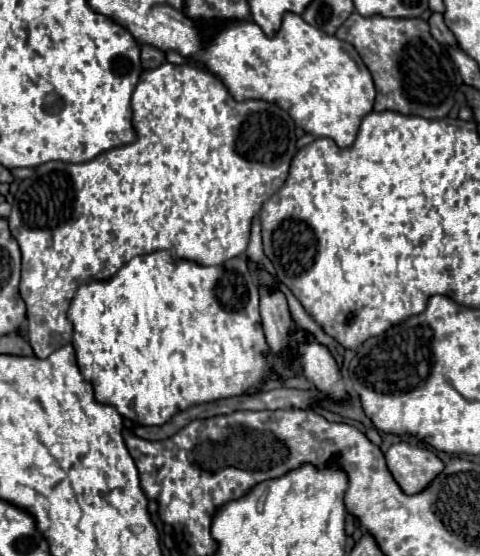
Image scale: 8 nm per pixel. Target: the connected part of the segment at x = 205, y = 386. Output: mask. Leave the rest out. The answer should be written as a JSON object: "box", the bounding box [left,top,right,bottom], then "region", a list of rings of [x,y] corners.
{"box":[68,250,268,426],"region":[[[158,250],[152,254],[136,256],[128,264],[124,264],[112,278],[108,280],[90,280],[88,284],[82,282],[70,302],[68,308],[68,320],[74,326],[74,338],[72,346],[74,350],[78,348],[78,368],[80,374],[92,384],[94,398],[102,404],[114,406],[120,416],[140,424],[140,426],[162,426],[168,422],[176,412],[186,410],[196,404],[206,404],[214,402],[220,398],[230,398],[230,396],[240,396],[248,388],[260,388],[262,380],[268,380],[268,360],[264,358],[264,352],[268,350],[262,324],[260,324],[260,312],[258,312],[258,284],[254,278],[254,272],[248,266],[248,258],[232,258],[220,266],[200,266],[190,260],[178,260],[172,258],[166,250]]]}

